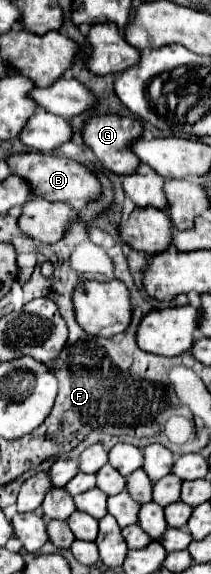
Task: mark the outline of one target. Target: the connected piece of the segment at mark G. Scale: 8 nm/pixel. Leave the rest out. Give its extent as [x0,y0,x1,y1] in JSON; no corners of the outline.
[81,115,143,175]

